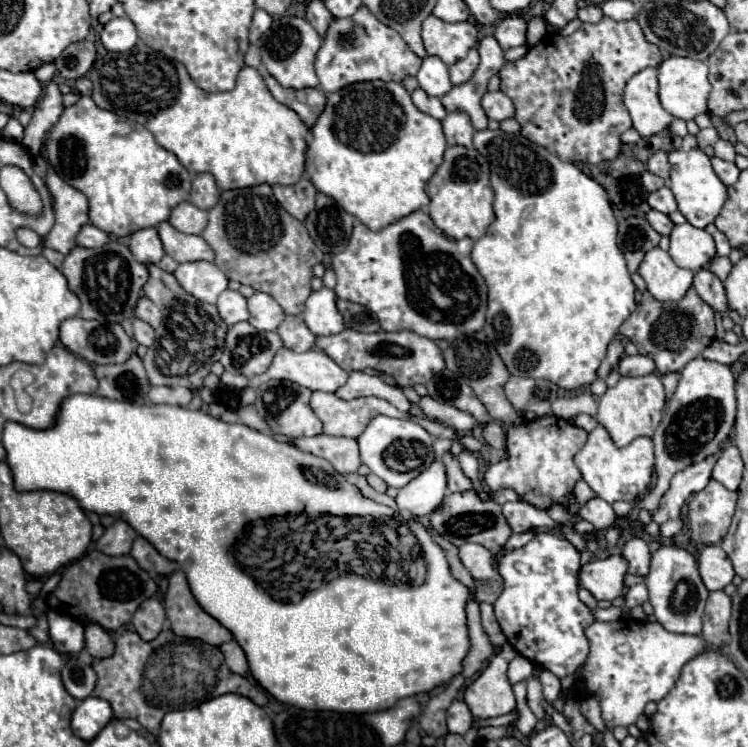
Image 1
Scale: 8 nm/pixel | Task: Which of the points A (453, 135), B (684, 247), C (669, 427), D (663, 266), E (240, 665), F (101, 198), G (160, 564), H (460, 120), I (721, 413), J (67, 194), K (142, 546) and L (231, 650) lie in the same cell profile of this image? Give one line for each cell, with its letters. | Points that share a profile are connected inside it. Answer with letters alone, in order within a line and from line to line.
A H
B
C I
D
E L
F
G K
J

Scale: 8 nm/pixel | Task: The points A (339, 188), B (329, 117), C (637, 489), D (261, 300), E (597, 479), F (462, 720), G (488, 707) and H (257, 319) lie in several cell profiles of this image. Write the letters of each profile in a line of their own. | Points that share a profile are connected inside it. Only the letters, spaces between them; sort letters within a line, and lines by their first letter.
A B
C E
D H
F
G

